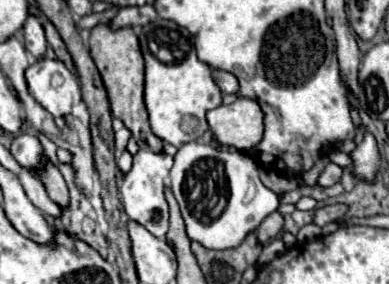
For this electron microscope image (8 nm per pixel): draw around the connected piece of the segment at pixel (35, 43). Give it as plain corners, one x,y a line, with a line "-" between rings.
28,16
28,20
24,22
24,48
36,58
42,58
48,48
48,42
44,38
44,28
34,16

